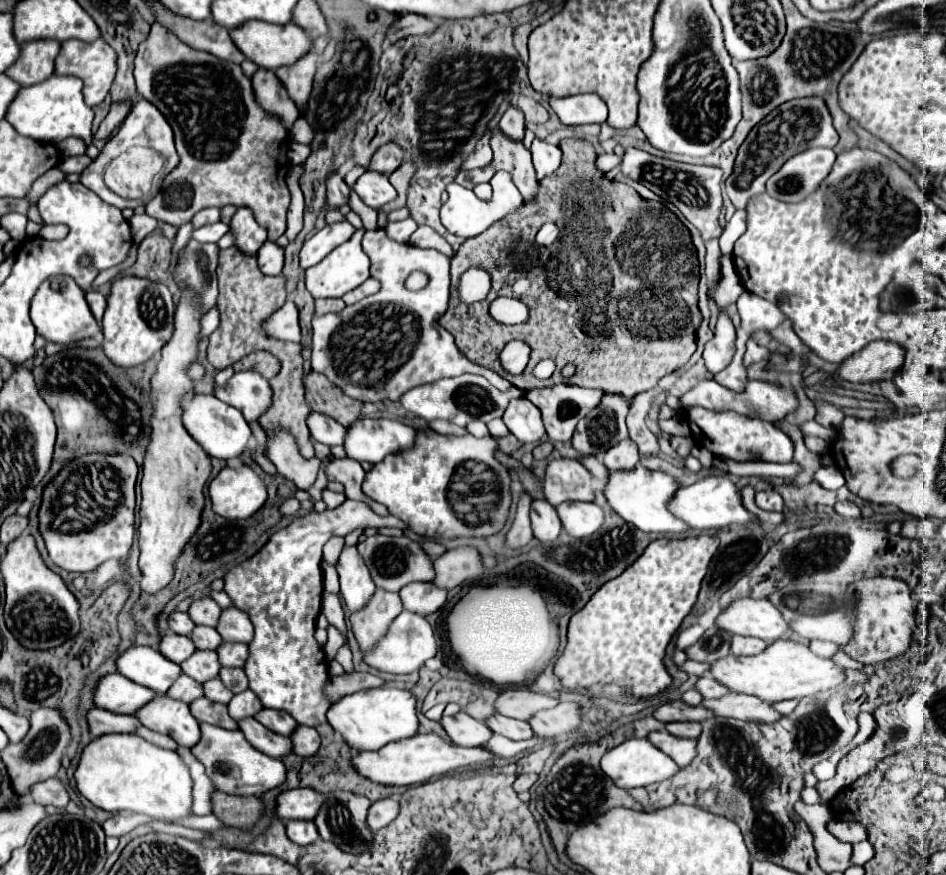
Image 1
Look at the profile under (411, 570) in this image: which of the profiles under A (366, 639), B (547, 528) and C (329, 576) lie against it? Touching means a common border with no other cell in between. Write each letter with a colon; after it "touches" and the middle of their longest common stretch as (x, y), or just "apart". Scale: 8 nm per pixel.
A: touches (387, 590)
B: apart
C: apart

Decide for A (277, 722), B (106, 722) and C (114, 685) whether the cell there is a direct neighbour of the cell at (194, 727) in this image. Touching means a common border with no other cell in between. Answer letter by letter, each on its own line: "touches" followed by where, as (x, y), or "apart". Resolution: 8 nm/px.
A: apart
B: touches (139, 720)
C: touches (146, 704)

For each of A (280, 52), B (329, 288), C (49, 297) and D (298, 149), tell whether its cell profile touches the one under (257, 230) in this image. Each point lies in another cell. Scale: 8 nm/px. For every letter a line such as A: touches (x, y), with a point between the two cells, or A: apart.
A: apart
B: apart
C: apart
D: apart

